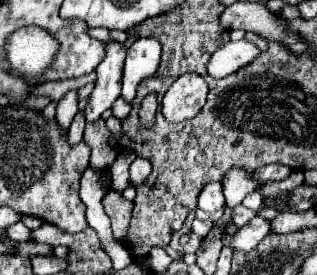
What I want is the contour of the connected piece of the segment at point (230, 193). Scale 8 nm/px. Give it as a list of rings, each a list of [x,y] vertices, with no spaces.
[[[242,168],[228,170],[226,176],[222,178],[226,206],[230,206],[230,208],[238,206],[248,194],[256,192],[260,186],[262,186],[262,182],[254,178],[254,172],[248,172]]]

